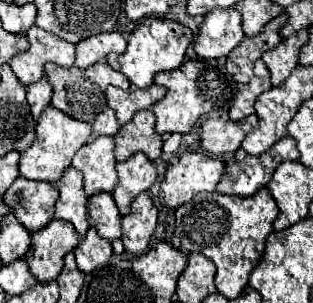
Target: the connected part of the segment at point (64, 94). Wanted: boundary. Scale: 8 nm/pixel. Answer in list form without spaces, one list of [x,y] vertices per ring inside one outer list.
[[[101,61],[95,63],[87,69],[77,69],[77,67],[59,67],[55,63],[47,63],[45,65],[45,77],[53,87],[53,95],[51,95],[51,105],[63,113],[67,113],[73,119],[85,121],[85,123],[93,123],[93,119],[103,113],[103,109],[107,107],[105,101],[105,89],[109,85],[119,87],[119,89],[129,89],[129,81],[127,77],[123,77],[119,71],[115,71],[109,63]]]

